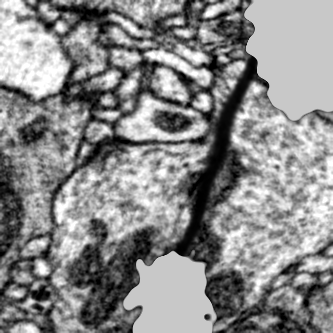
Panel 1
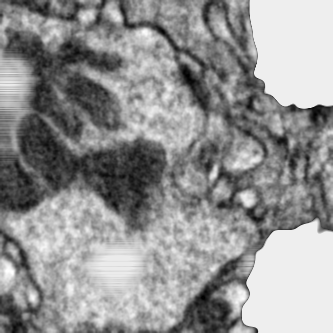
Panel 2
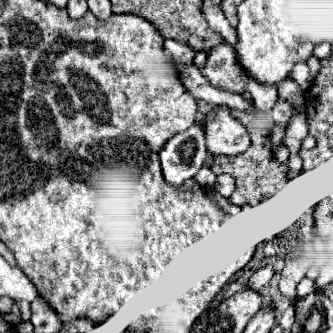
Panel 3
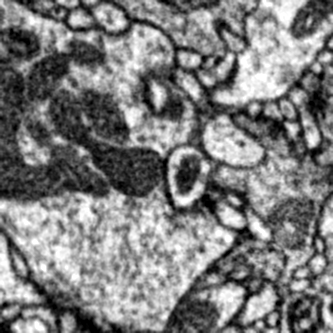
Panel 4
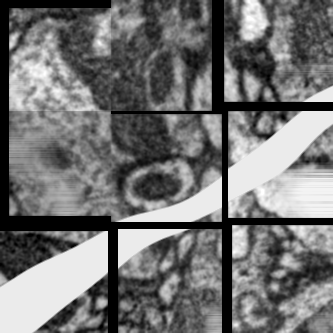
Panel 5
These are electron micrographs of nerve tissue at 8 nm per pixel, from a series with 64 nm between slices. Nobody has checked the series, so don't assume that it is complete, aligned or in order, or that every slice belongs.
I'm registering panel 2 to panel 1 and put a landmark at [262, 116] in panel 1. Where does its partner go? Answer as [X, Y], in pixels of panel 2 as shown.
[180, 271]

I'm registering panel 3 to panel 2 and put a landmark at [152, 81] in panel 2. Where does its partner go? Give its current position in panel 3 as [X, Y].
[136, 74]

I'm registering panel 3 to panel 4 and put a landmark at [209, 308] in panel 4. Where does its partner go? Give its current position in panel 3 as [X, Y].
[222, 323]

